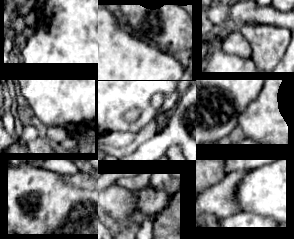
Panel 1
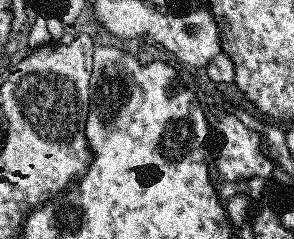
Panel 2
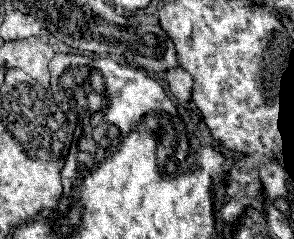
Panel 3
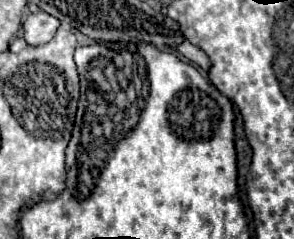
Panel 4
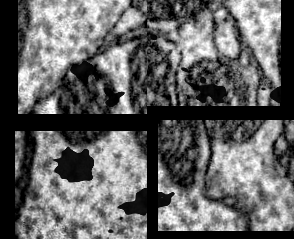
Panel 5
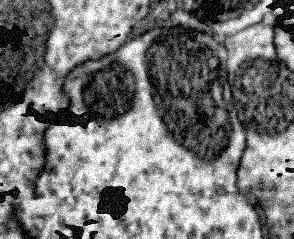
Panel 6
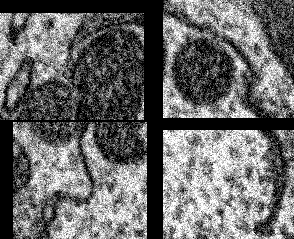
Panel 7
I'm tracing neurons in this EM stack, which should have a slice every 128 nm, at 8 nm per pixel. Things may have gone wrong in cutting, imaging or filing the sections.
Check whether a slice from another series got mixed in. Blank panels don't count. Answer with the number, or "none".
1

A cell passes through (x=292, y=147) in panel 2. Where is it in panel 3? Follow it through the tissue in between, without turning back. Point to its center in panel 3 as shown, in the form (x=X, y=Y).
(x=273, y=176)

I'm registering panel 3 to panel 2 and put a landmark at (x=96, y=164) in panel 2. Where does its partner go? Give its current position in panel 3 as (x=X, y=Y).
(x=86, y=186)

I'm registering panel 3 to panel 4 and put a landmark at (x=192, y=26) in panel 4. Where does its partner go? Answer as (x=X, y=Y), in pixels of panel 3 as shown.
(x=162, y=39)

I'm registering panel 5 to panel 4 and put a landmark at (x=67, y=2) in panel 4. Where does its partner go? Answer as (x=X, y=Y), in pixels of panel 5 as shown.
(x=191, y=0)

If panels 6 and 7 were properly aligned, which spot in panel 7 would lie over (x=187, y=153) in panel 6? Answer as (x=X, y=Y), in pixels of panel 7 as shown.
(x=138, y=165)

